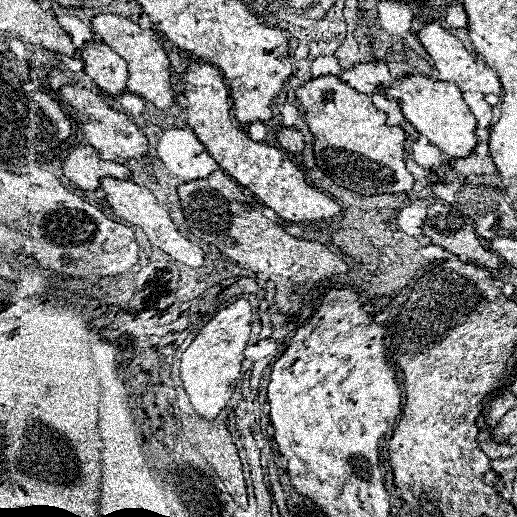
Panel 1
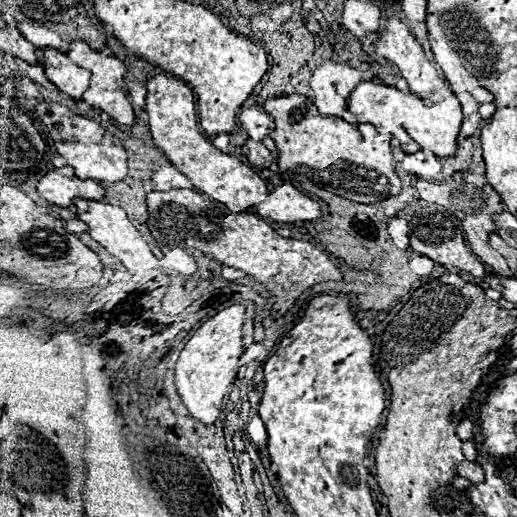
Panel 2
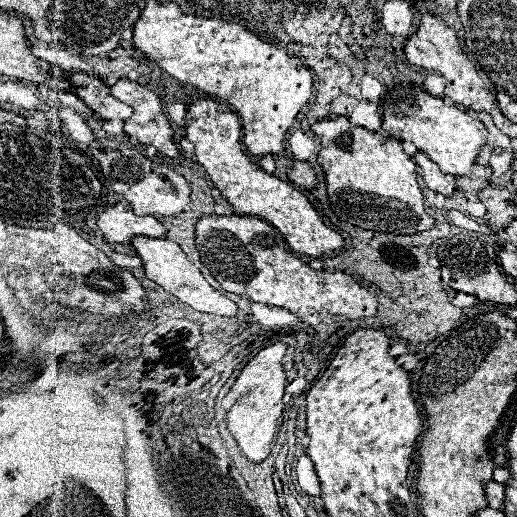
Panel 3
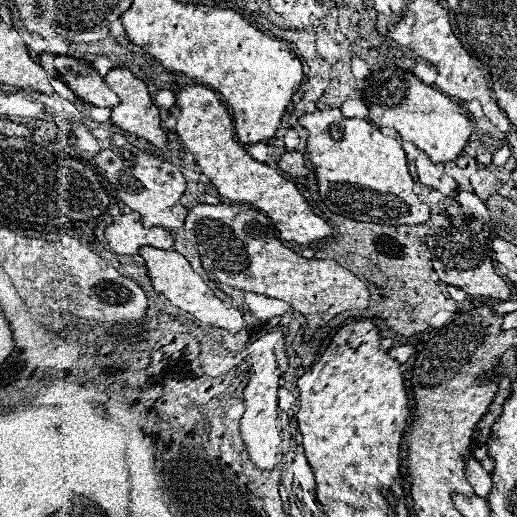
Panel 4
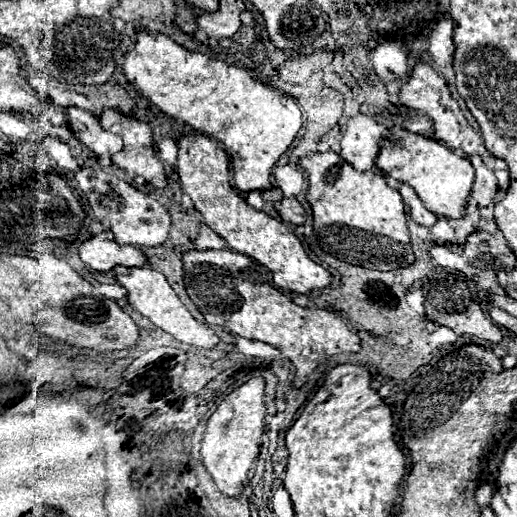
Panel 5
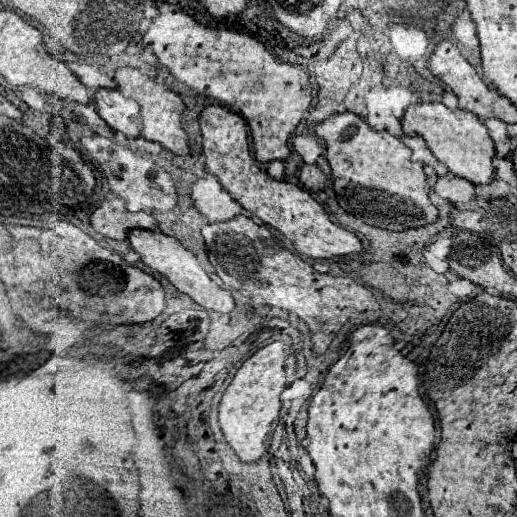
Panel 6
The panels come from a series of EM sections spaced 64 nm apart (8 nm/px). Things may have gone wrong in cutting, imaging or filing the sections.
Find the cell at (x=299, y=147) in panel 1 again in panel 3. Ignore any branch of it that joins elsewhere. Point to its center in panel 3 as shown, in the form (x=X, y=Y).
(x=303, y=176)

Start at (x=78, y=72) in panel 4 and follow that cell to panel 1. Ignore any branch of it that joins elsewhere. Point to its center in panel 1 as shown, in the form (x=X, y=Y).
(x=110, y=71)

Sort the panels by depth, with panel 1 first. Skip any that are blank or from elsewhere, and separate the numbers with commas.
1, 6, 2, 5, 3, 4

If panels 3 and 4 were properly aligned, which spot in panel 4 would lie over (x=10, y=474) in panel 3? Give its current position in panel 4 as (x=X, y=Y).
(x=17, y=484)

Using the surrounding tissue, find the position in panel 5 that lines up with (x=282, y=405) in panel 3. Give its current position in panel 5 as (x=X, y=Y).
(x=261, y=440)

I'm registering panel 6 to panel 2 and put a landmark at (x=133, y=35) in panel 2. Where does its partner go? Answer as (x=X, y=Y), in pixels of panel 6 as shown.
(x=179, y=65)

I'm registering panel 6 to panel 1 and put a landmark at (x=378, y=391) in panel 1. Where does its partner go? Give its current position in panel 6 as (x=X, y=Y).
(x=416, y=424)

